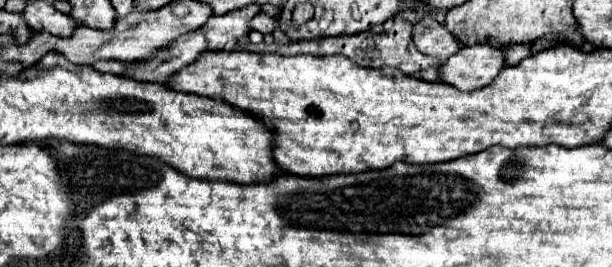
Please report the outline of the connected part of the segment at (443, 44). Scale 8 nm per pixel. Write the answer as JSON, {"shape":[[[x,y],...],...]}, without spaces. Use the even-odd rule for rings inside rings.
{"shape":[[[423,17],[419,23],[415,23],[413,41],[423,55],[437,59],[441,65],[461,49],[461,43],[451,37],[451,33],[433,17]]]}

